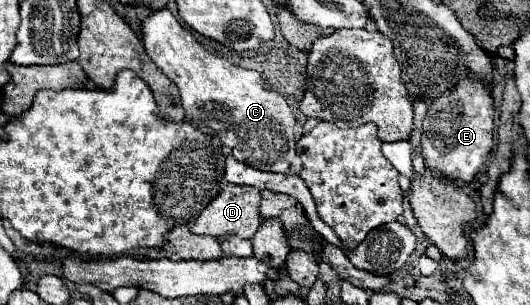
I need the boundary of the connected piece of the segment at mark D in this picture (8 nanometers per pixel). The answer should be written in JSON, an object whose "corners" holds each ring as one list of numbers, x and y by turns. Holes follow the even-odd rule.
{"corners":[[224,182,222,188,230,188,228,192,220,192,204,210,202,214,188,224,190,232,198,236,214,236,218,242,224,242,226,236,240,236,244,240,252,240,252,236,258,232,260,226,260,216,258,216,258,204,260,204,260,192,254,190,252,186,238,186,238,184,228,184],[240,188,252,188,248,192,242,192]]}

